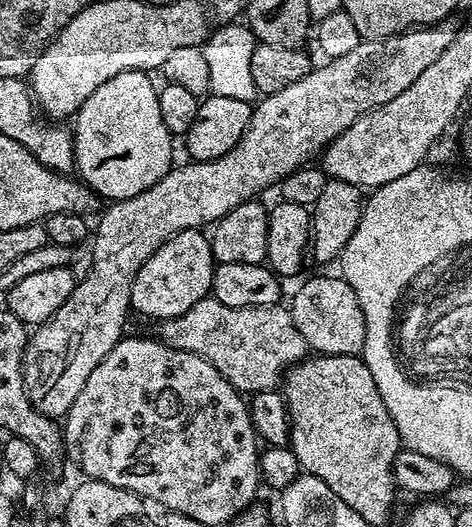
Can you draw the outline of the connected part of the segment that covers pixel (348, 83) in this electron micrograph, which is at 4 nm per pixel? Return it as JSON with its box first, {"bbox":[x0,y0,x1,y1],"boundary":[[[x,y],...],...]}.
{"bbox":[22,19,456,419],"boundary":[[[447,19],[439,21],[437,25],[423,25],[417,29],[407,29],[404,33],[386,37],[372,37],[362,39],[359,44],[352,48],[346,55],[340,55],[339,58],[327,60],[319,67],[311,68],[308,75],[304,75],[304,79],[291,83],[289,87],[284,87],[284,91],[276,91],[275,93],[267,93],[254,105],[254,114],[248,123],[248,127],[244,131],[244,135],[240,139],[240,143],[236,143],[236,147],[232,147],[232,151],[228,151],[228,155],[220,155],[220,159],[212,159],[211,161],[190,161],[186,165],[179,164],[177,167],[171,168],[169,173],[165,173],[152,188],[148,191],[140,191],[140,195],[132,195],[132,199],[124,199],[123,201],[109,202],[101,210],[102,218],[98,221],[98,230],[93,230],[92,241],[94,237],[94,247],[89,250],[92,267],[90,274],[86,278],[79,280],[75,284],[72,295],[68,295],[68,299],[64,303],[64,307],[60,307],[60,311],[56,311],[56,315],[52,315],[50,320],[45,321],[43,325],[37,326],[29,334],[26,342],[26,354],[22,356],[22,378],[26,384],[26,394],[28,399],[36,407],[36,411],[40,411],[44,415],[55,419],[65,418],[66,412],[72,407],[72,403],[76,403],[76,395],[80,395],[80,391],[84,391],[84,383],[88,383],[88,375],[92,375],[92,371],[96,371],[96,367],[101,363],[112,351],[112,347],[116,347],[116,343],[122,340],[126,325],[126,313],[131,312],[130,296],[132,295],[132,283],[136,279],[136,271],[140,271],[140,267],[144,267],[144,263],[148,263],[148,259],[153,253],[161,247],[165,241],[172,235],[176,235],[182,229],[202,229],[203,227],[213,226],[224,215],[228,215],[228,211],[232,211],[232,207],[236,207],[240,203],[257,198],[258,193],[265,191],[269,185],[277,186],[288,175],[292,175],[292,171],[302,168],[303,165],[313,162],[315,158],[321,154],[322,150],[330,145],[340,134],[348,131],[348,127],[352,127],[352,123],[356,123],[356,119],[361,113],[367,113],[369,109],[374,109],[377,105],[388,103],[388,99],[396,99],[396,95],[400,95],[400,91],[404,91],[404,87],[412,87],[412,83],[416,83],[416,79],[420,79],[420,71],[424,71],[432,63],[436,63],[436,59],[440,59],[440,51],[444,51],[454,38],[456,25],[453,20]]]}

